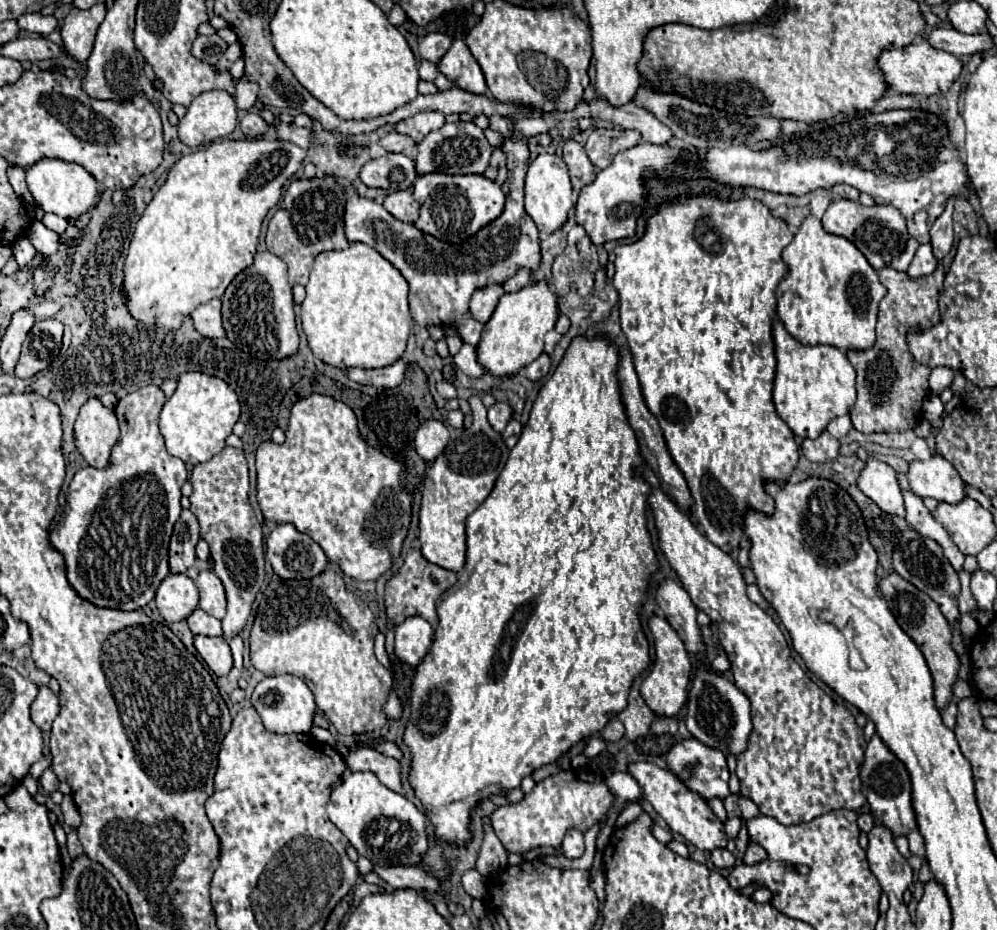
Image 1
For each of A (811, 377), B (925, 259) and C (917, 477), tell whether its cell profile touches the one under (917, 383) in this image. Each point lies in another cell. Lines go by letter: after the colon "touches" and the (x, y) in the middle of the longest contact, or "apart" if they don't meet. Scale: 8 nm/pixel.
A: touches (855, 378)
B: touches (923, 275)
C: apart

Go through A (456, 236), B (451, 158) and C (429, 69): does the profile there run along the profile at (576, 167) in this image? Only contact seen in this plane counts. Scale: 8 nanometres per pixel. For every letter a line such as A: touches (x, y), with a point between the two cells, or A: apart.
A: apart
B: apart
C: apart

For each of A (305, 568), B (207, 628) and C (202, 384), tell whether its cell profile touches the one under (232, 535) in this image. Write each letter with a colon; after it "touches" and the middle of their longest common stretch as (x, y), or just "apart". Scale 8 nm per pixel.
A: touches (263, 548)
B: touches (221, 628)
C: touches (211, 457)

